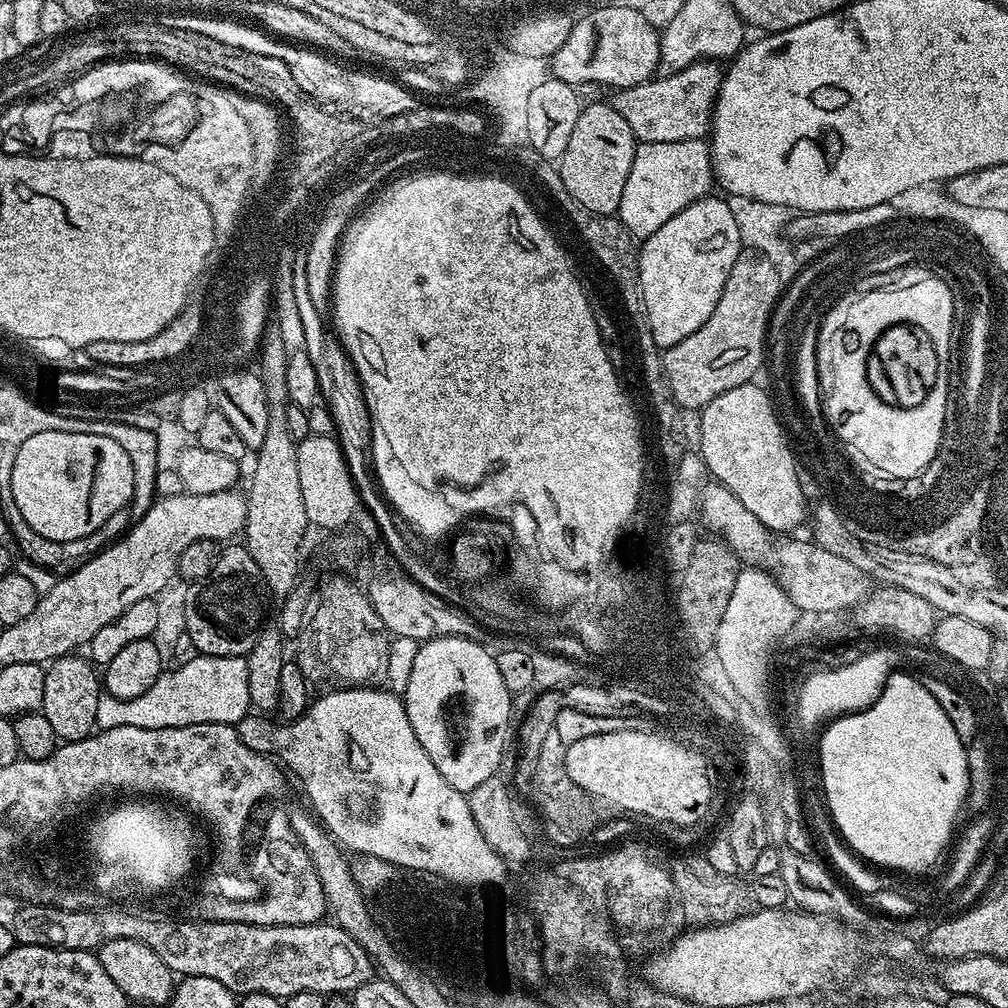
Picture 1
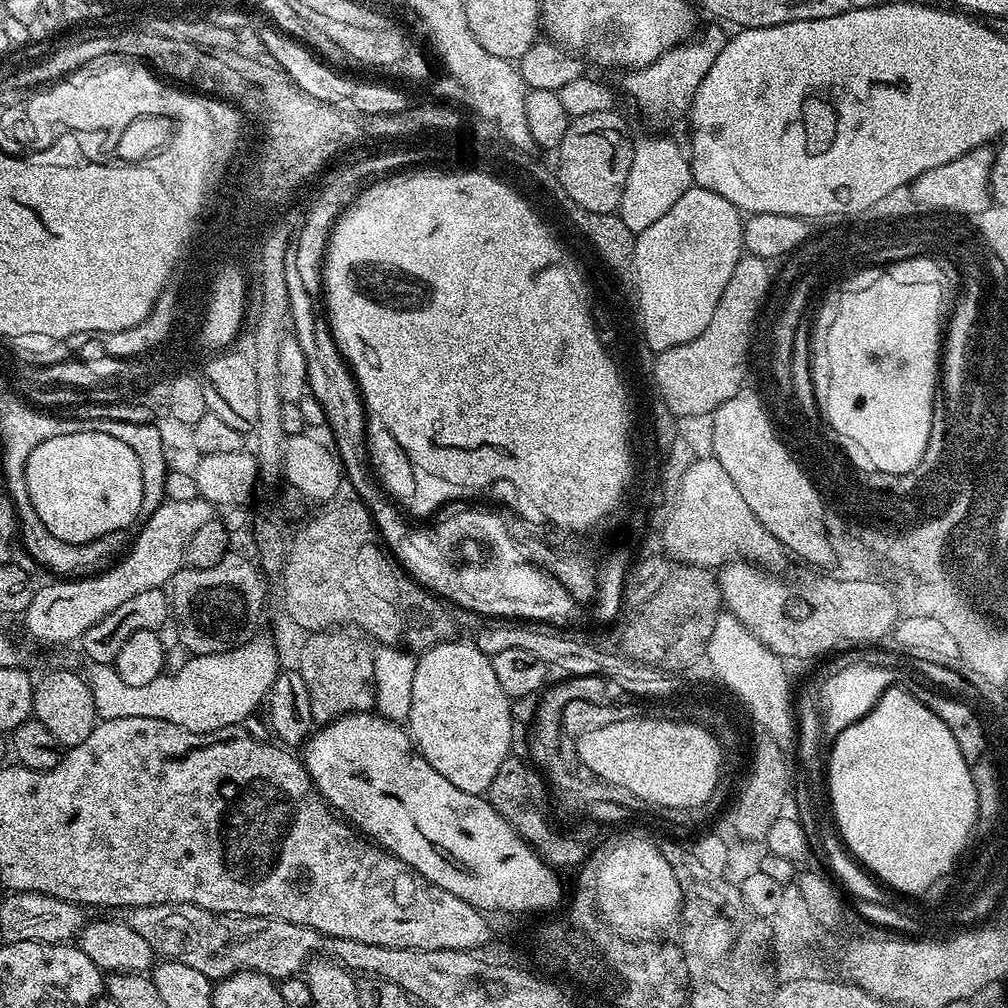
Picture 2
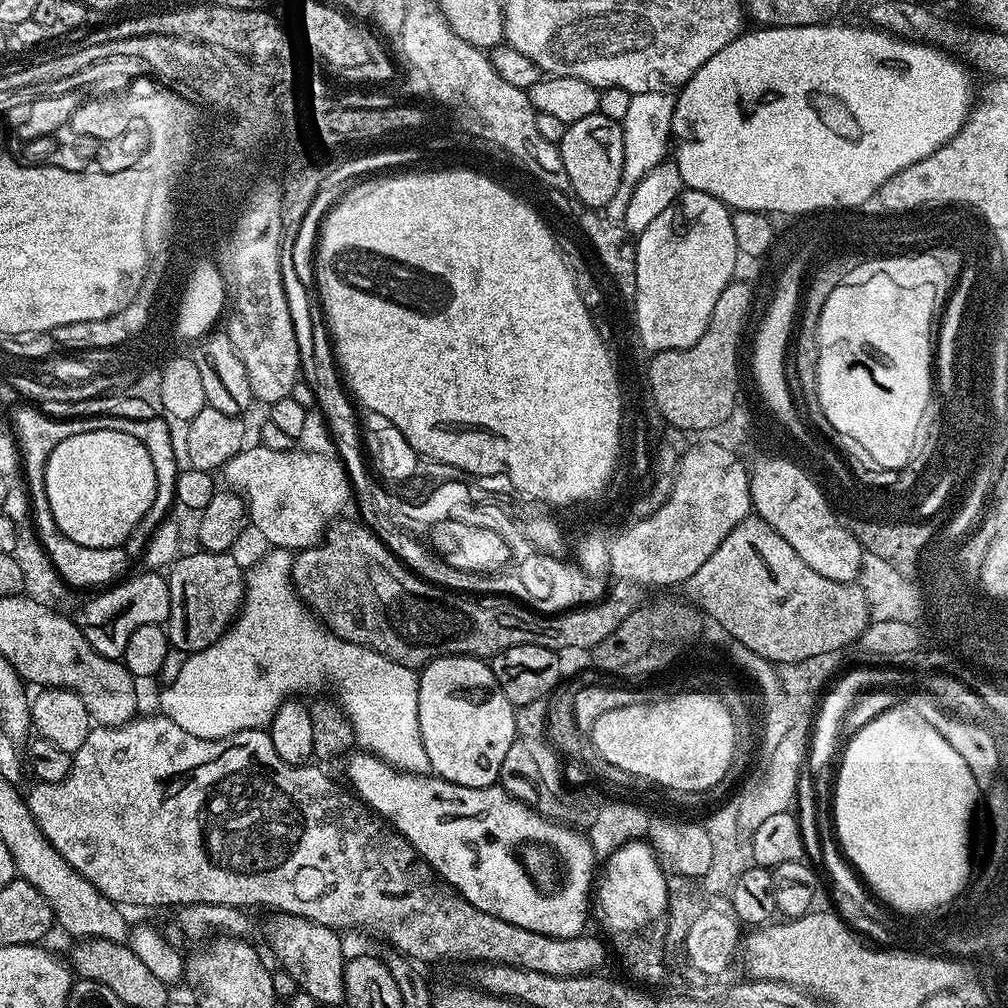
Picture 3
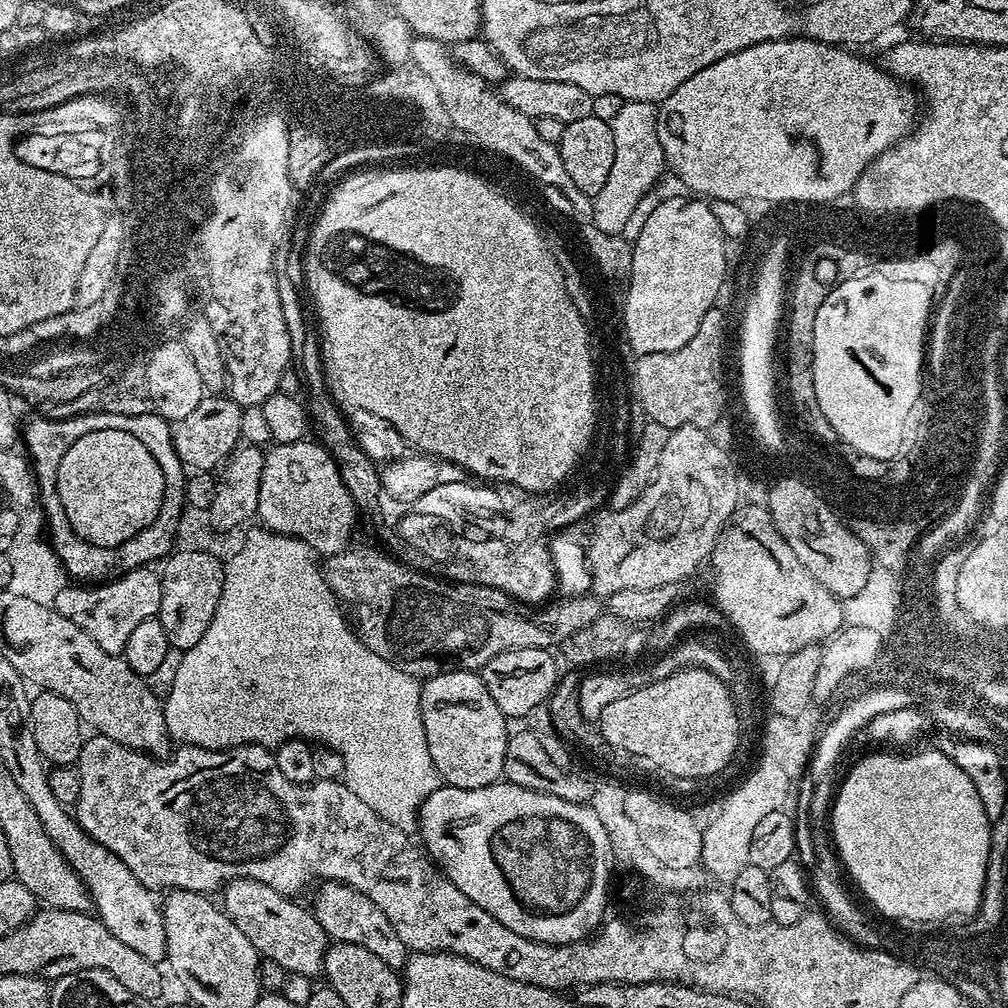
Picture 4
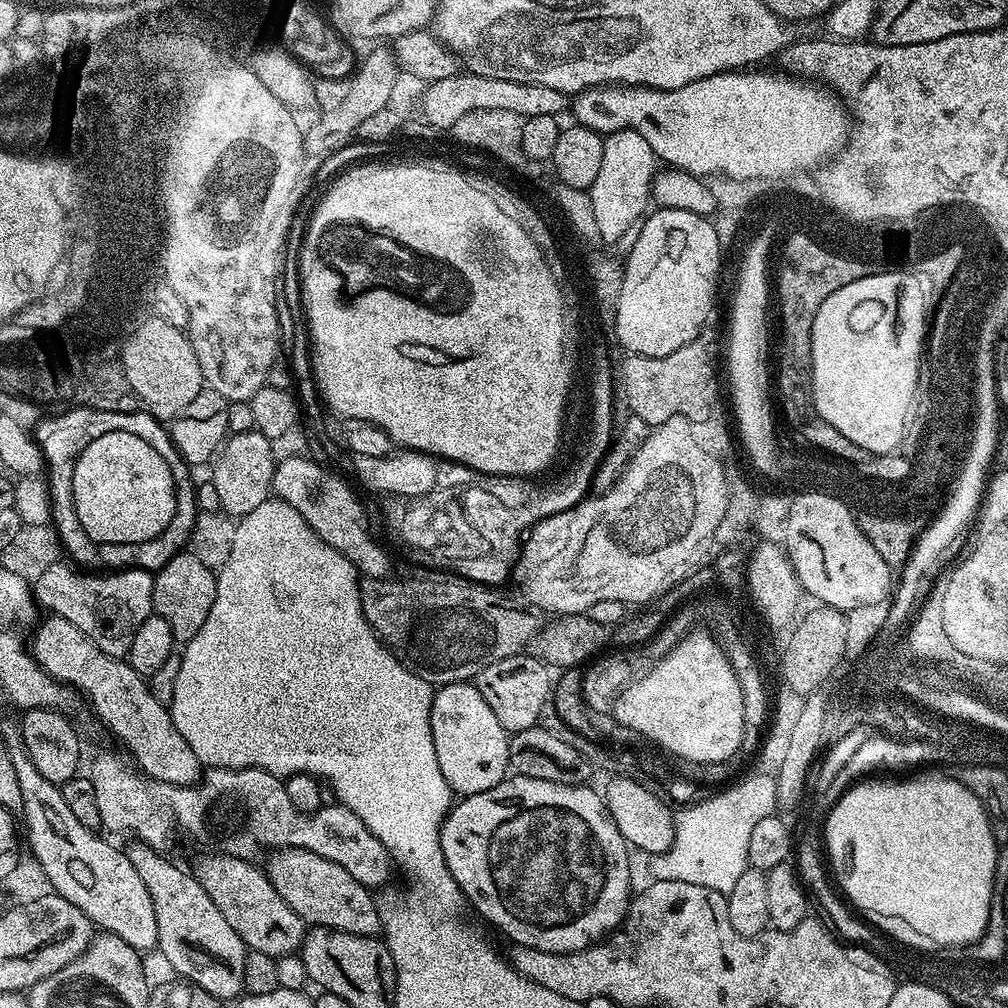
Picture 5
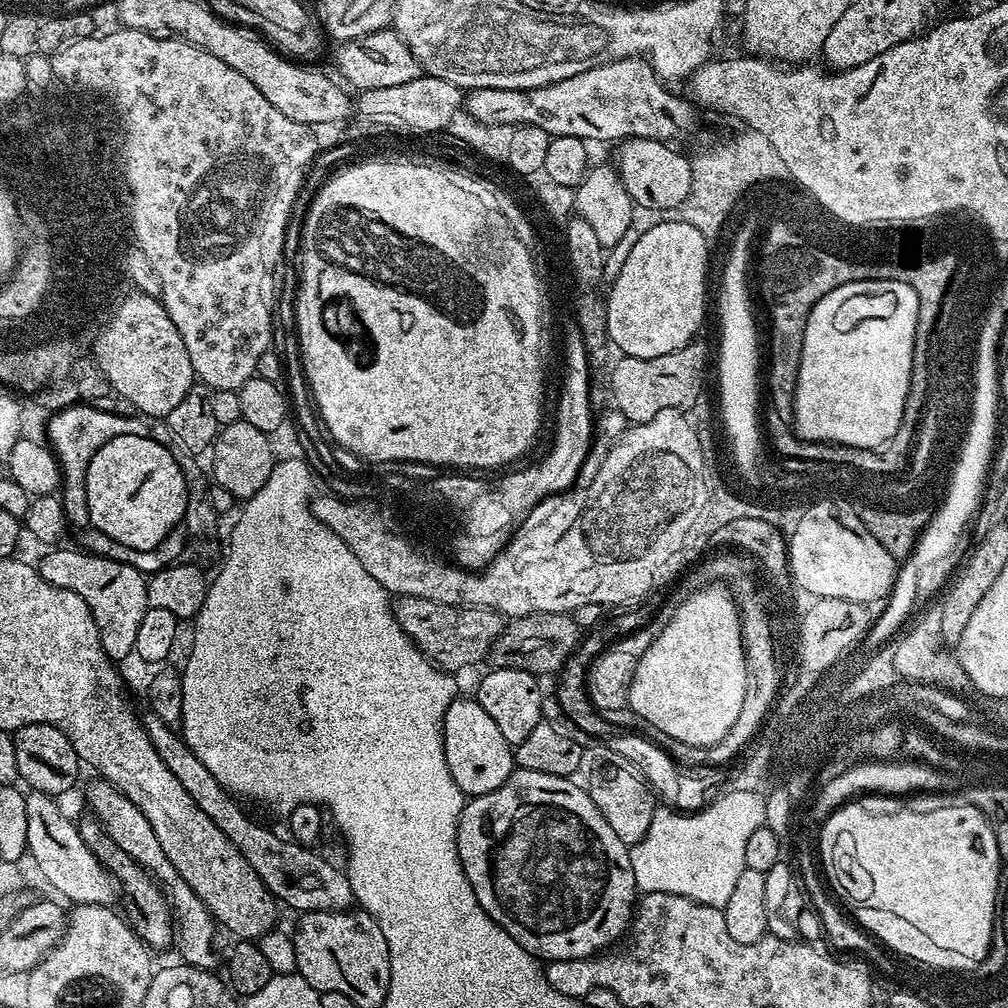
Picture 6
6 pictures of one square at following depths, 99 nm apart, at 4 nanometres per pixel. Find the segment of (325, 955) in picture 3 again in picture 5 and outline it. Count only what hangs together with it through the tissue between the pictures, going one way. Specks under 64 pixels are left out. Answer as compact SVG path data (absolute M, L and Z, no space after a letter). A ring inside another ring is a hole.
M211 855L201 858L200 869L195 869L194 875L202 890L210 894L210 902L222 910L222 918L234 926L245 949L261 951L275 958L293 955L304 942L306 925L301 916L282 902L282 894L278 894L268 881L267 871L263 867L255 868L257 865L253 861L237 856Z

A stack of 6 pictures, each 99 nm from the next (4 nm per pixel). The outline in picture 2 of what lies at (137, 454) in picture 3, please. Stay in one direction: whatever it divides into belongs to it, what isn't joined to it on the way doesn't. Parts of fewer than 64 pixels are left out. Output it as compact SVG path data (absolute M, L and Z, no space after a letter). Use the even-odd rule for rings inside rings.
M83 432L46 438L46 442L34 446L22 467L26 474L23 487L30 492L30 502L38 518L42 518L42 526L63 544L89 544L103 536L115 537L116 533L131 529L131 524L141 519L140 511L145 511L138 454L134 454L126 442L110 438L110 434Z

